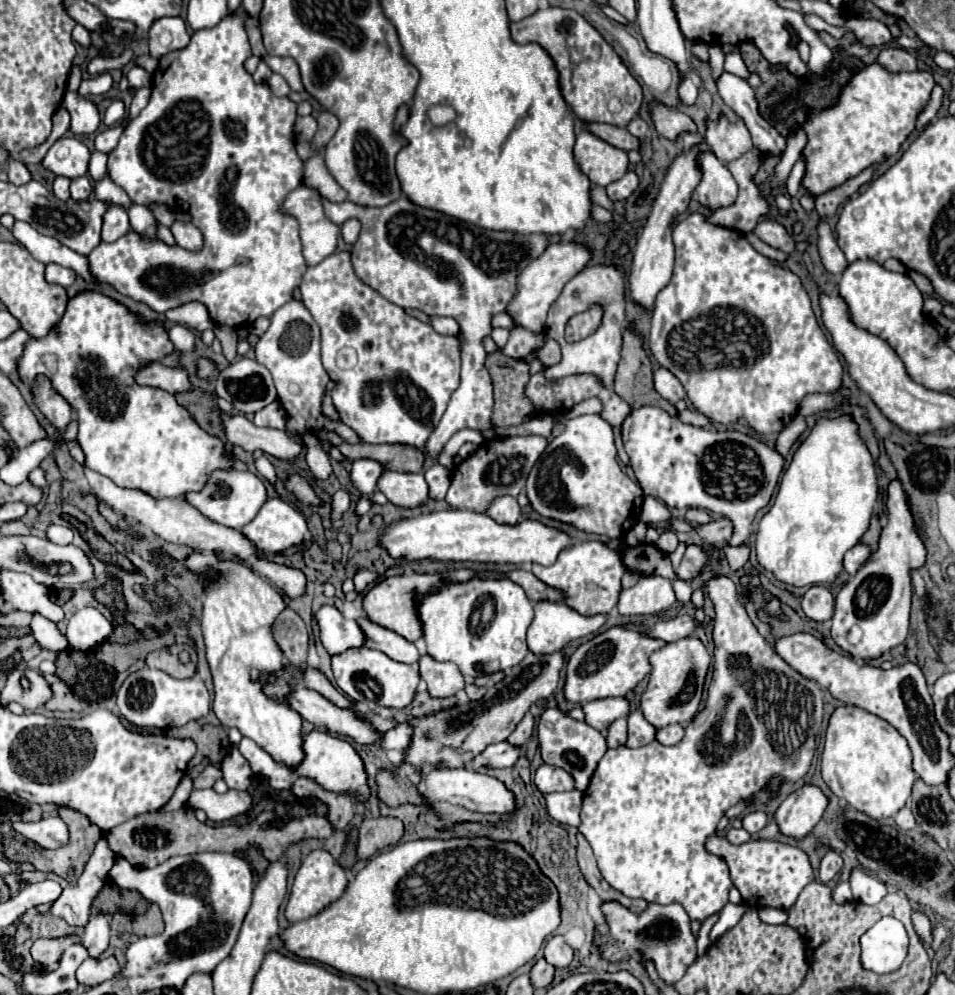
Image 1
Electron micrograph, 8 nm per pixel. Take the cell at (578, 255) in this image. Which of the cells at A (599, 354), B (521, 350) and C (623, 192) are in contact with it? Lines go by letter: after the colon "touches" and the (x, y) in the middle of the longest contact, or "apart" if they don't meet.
A: touches (558, 296)
B: touches (529, 330)
C: apart

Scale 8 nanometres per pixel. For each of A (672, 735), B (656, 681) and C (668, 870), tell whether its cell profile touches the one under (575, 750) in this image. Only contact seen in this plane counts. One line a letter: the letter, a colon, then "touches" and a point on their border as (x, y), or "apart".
A: apart
B: apart
C: touches (594, 769)

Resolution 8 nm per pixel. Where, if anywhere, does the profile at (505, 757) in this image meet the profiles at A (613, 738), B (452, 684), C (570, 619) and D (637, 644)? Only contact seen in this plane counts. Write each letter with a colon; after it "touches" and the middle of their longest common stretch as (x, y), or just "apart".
A: apart
B: apart
C: apart
D: apart

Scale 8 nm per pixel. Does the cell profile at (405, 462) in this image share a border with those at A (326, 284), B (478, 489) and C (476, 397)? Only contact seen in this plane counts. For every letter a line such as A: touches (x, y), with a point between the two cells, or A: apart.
A: touches (395, 443)
B: apart
C: touches (423, 461)

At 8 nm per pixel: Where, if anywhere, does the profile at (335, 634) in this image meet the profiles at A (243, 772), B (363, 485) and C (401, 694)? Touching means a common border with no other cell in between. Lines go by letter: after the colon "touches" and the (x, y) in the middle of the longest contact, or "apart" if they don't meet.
A: apart
B: apart
C: touches (346, 649)

